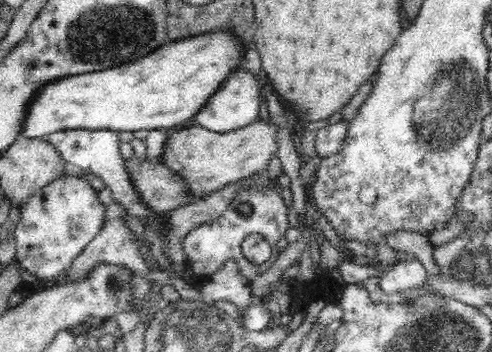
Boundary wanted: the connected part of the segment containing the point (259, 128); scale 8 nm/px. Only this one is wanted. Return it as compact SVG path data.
M257 118L253 124L231 132L211 132L198 125L174 132L165 143L160 161L184 180L194 198L206 196L243 178L267 169L277 151L278 127L270 120Z

